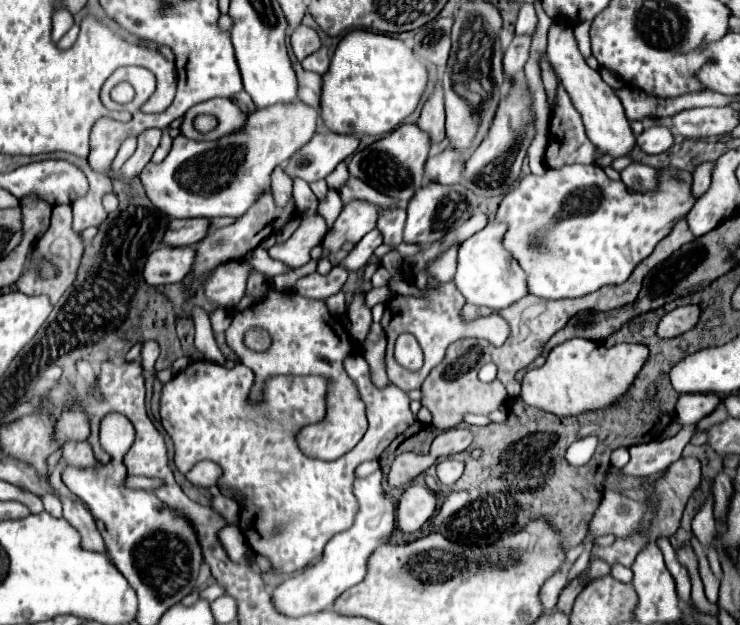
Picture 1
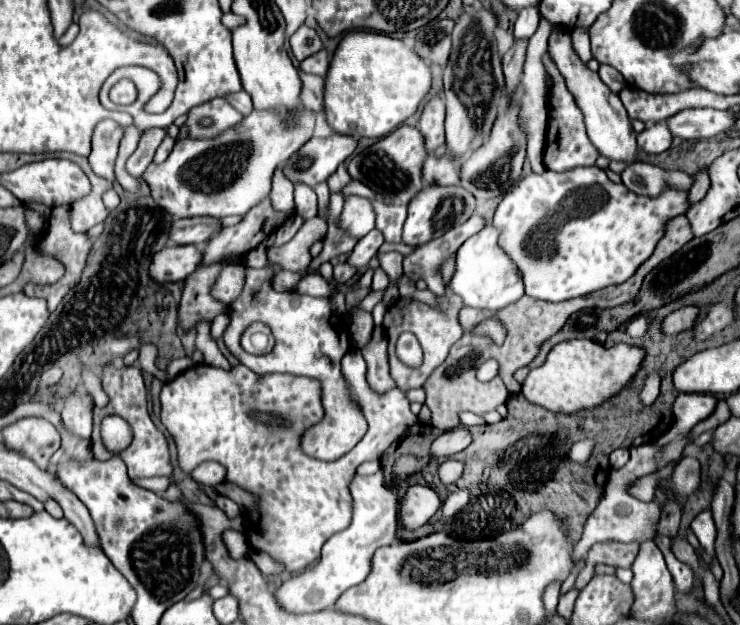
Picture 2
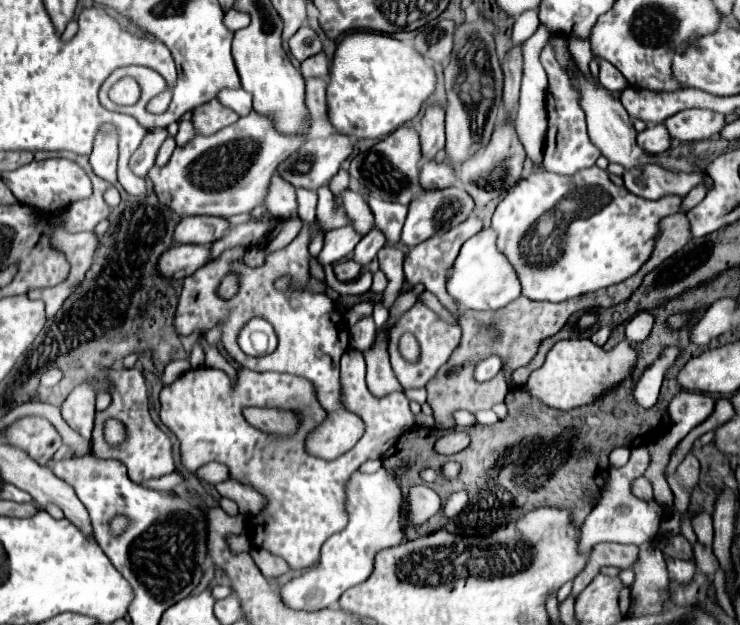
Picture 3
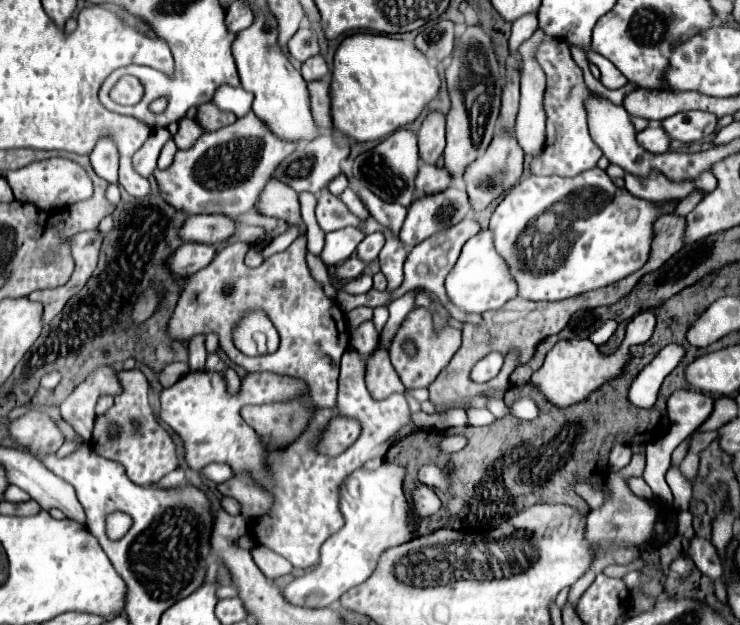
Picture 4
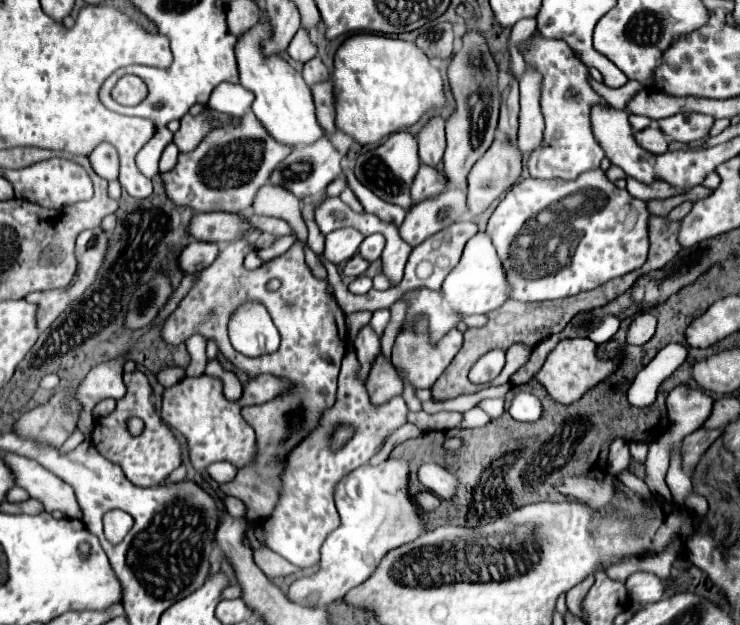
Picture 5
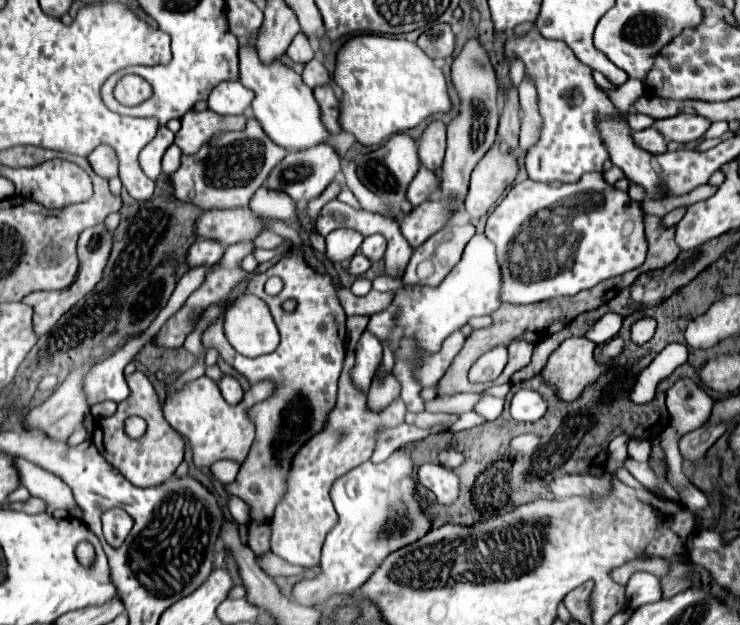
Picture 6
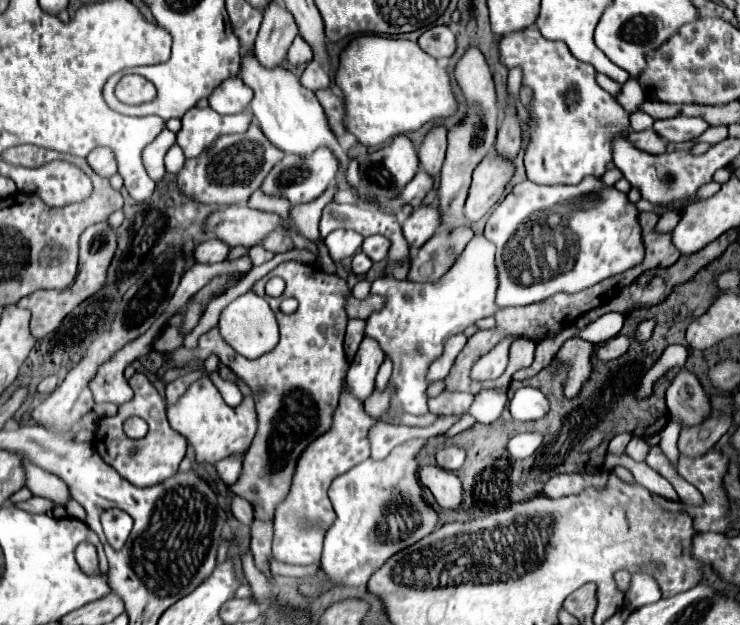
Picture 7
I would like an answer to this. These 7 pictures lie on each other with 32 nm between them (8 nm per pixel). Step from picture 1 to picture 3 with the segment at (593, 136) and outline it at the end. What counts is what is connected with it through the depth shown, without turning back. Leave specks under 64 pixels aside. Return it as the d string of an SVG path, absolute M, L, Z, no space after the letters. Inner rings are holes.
M552 36L550 44L556 52L556 60L560 60L560 66L566 66L566 72L572 80L572 86L580 92L580 106L584 108L586 114L586 124L588 124L588 136L592 140L592 144L596 144L596 148L600 148L602 156L606 156L610 162L618 162L624 168L636 168L642 164L660 164L662 168L668 170L678 170L678 172L692 172L696 160L688 160L688 158L658 158L658 156L650 156L646 154L638 144L636 144L636 130L632 126L632 120L628 116L628 112L624 110L622 102L618 98L612 96L610 90L606 90L598 78L588 80L586 74L578 68L578 64L572 60L572 54L568 50L568 38L566 36Z

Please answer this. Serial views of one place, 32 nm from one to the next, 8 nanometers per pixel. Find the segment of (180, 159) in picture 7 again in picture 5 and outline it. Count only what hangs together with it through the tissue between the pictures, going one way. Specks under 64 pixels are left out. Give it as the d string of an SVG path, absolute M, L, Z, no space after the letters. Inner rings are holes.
M174 142L168 144L168 148L164 148L164 152L162 152L162 156L160 156L160 172L168 172L168 170L172 170L172 168L176 166L178 152L180 152L180 150L176 148Z

